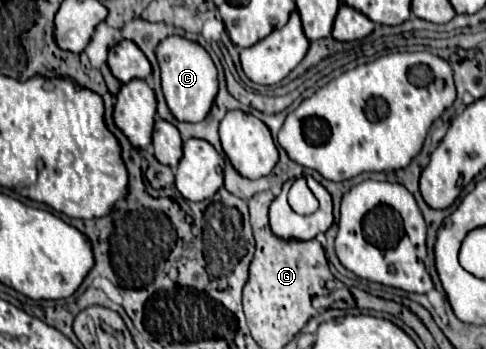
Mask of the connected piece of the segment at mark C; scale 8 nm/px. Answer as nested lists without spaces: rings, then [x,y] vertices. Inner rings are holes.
[[[170,36],[158,44],[156,56],[160,62],[160,70],[162,70],[162,90],[170,106],[170,112],[182,122],[204,120],[218,92],[216,66],[212,58],[208,56],[208,52],[196,42],[190,42],[180,36]]]

